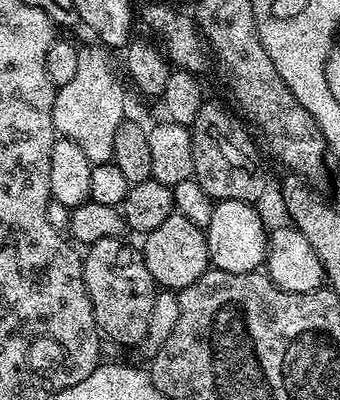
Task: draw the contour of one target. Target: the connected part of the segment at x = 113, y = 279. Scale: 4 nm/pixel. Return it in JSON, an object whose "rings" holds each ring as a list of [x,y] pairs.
{"rings":[[[107,238],[91,243],[87,247],[88,254],[86,250],[83,255],[84,283],[101,335],[120,346],[139,347],[150,328],[158,287],[146,268],[143,253],[126,243],[124,238]]]}

